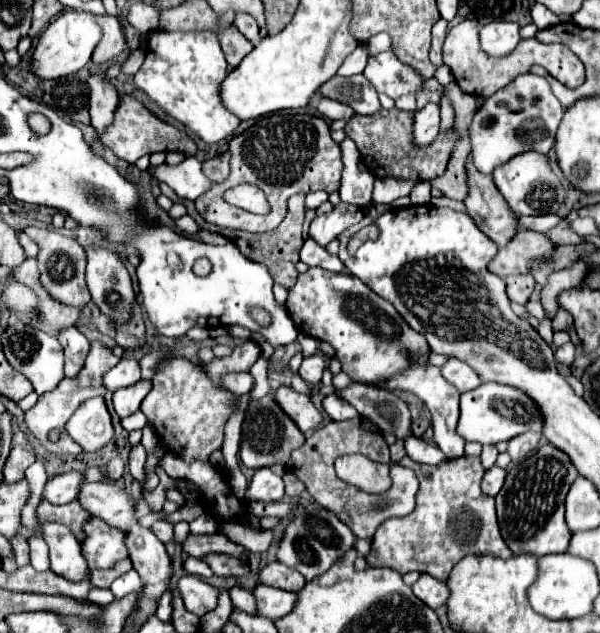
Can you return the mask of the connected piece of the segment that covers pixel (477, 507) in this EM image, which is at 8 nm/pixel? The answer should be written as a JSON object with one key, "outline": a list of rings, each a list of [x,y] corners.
{"outline":[[[405,456],[399,464],[413,468],[419,480],[417,506],[415,512],[403,518],[387,518],[377,528],[371,550],[365,558],[371,568],[391,568],[399,574],[417,570],[445,582],[453,564],[457,564],[469,552],[491,554],[499,558],[513,556],[499,532],[495,498],[481,492],[481,478],[485,474],[485,468],[481,466],[479,458],[461,456],[421,468],[421,464]]]}

